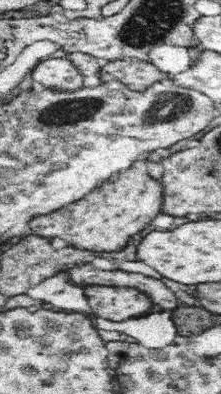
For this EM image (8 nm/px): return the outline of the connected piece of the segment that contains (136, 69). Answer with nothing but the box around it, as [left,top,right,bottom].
[97,59,169,90]

